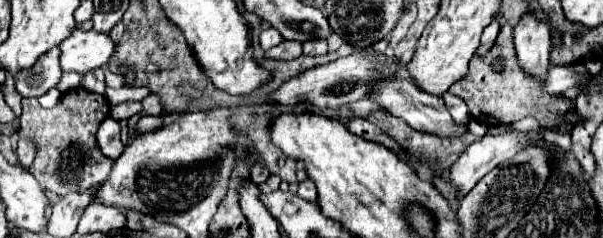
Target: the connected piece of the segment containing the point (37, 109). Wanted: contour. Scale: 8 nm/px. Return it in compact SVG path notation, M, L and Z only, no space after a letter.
M83 88L69 90L61 96L59 104L51 110L45 110L37 98L23 98L23 114L21 114L21 128L17 132L19 138L31 138L37 142L37 156L29 168L29 172L37 178L37 182L59 196L65 196L69 192L83 192L91 188L93 184L105 180L99 174L95 174L95 162L93 156L103 156L95 132L99 124L109 114L109 104L105 96L87 92Z

